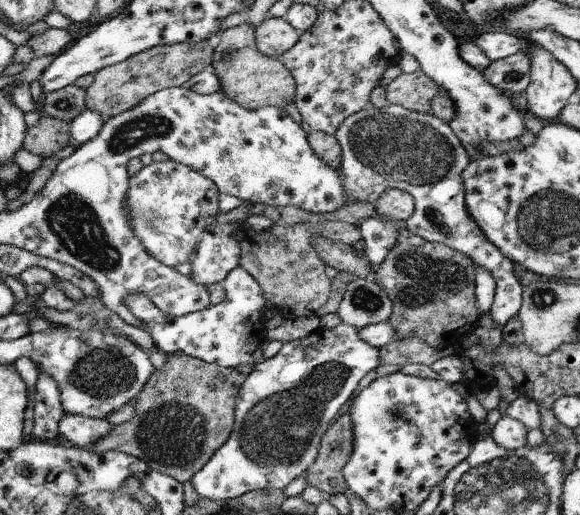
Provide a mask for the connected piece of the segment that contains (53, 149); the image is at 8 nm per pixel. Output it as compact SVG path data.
M40 113L38 122L25 130L21 148L30 154L37 154L43 160L58 154L71 142L70 122L45 116Z

